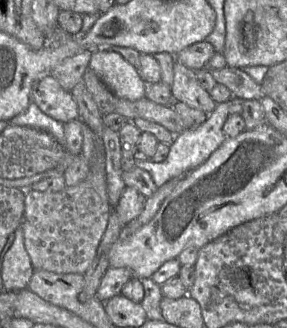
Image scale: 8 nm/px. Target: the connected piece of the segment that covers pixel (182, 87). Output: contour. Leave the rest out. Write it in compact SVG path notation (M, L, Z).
M178 61L174 63L174 79L170 86L174 102L182 102L188 106L210 114L217 103L199 83L194 70Z

